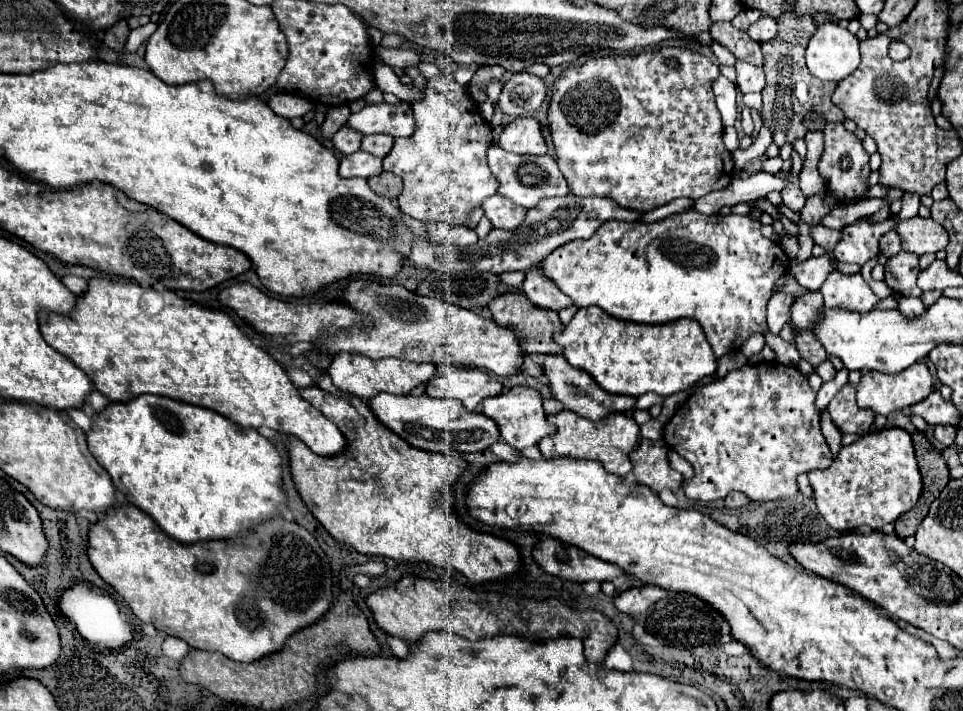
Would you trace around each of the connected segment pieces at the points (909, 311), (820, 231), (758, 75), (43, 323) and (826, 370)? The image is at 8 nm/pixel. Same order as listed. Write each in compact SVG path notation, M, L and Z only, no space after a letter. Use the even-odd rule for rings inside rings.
M899 298L899 306L897 306L897 310L901 312L901 314L905 314L905 316L919 316L921 312L925 312L925 304L921 304L921 300L919 298Z
M815 226L813 230L813 240L815 240L815 244L819 244L819 246L823 246L825 248L825 252L829 252L829 250L833 250L835 248L835 244L839 242L839 238L841 238L841 232L839 230L833 230L833 228L825 228L825 226Z
M737 60L735 64L735 70L737 70L737 88L747 94L747 92L761 92L763 86L765 86L765 78L763 78L763 70L753 66L753 64L747 64L743 60Z
M91 278L87 282L87 292L77 298L75 310L71 310L71 314L41 310L39 328L45 342L73 360L89 376L93 388L107 396L111 402L127 402L133 396L145 392L161 394L215 410L243 428L267 426L283 434L293 434L321 456L333 456L345 450L345 438L339 428L301 398L299 388L289 380L285 370L265 350L251 344L251 340L241 334L241 330L225 312L179 298L165 286L143 288L137 282ZM149 290L157 290L157 298L149 300Z
M825 360L823 364L819 364L817 368L815 368L815 372L823 378L823 382L829 382L829 380L833 380L835 378L835 374L837 374L837 370L835 370L835 366L829 362L829 360Z

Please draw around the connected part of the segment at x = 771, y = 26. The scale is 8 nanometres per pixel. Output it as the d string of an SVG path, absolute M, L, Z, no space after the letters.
M759 18L755 24L751 24L751 28L747 30L747 34L755 42L771 40L777 34L777 20L775 18Z

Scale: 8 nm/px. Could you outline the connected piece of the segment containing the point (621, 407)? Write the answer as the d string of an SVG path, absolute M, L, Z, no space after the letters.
M547 356L545 358L545 374L549 378L553 398L557 398L567 410L573 410L579 416L585 416L587 420L601 420L611 412L627 412L637 402L631 396L609 396L609 392L605 392L587 372L573 368L563 356Z

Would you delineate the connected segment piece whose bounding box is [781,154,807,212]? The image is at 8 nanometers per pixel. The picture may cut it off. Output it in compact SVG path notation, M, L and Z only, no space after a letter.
M795 154L793 156L793 170L789 174L789 180L791 180L791 186L787 186L781 196L783 196L783 204L793 210L793 212L800 212L807 200L806 196L803 196L803 192L799 190L799 170L801 170L801 158Z

